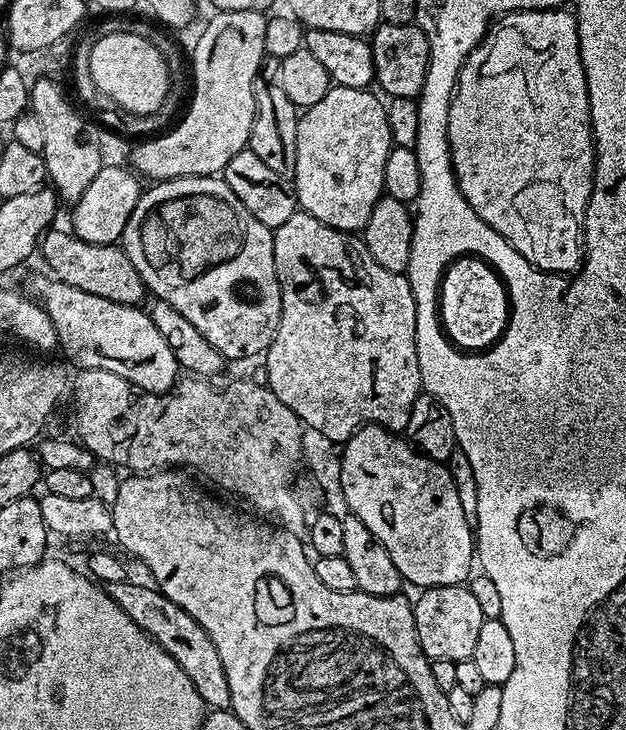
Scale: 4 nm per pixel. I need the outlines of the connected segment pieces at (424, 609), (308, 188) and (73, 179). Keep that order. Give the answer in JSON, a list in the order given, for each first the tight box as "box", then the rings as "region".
[{"box":[415,586,486,661],"region":[[[437,586],[421,591],[420,601],[415,601],[416,637],[420,639],[420,649],[429,661],[434,660],[471,660],[474,654],[474,642],[478,642],[478,630],[482,630],[482,622],[486,617],[482,614],[482,606],[474,599],[471,587]]]},{"box":[294,86,394,233],"region":[[[333,86],[314,106],[299,113],[296,125],[294,195],[297,205],[318,218],[318,222],[326,222],[326,226],[359,233],[374,206],[385,195],[386,158],[394,146],[385,101],[367,88]]]},{"box":[30,78,104,202],"region":[[[45,78],[35,80],[30,86],[30,111],[42,121],[46,137],[42,155],[47,179],[61,201],[75,202],[86,194],[86,186],[94,182],[94,174],[104,167],[98,144],[101,129],[76,112],[67,94],[54,81]]]}]

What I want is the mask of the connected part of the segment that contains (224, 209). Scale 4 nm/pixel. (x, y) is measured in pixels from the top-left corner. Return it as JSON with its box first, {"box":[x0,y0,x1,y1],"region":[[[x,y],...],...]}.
{"box":[122,175,282,361],"region":[[[219,175],[210,176],[179,176],[173,180],[162,180],[151,185],[152,189],[141,191],[138,206],[134,206],[134,214],[126,222],[126,230],[122,237],[122,252],[128,255],[128,260],[132,263],[132,268],[144,279],[144,284],[153,293],[155,299],[170,302],[178,314],[184,315],[204,336],[210,346],[214,346],[220,351],[220,355],[225,361],[244,360],[247,356],[256,356],[267,353],[272,345],[272,339],[276,336],[276,331],[280,325],[280,311],[282,310],[282,298],[280,297],[280,283],[276,277],[276,267],[274,266],[274,242],[272,241],[273,229],[262,226],[242,202],[238,202],[238,194],[230,190],[230,186]]]}

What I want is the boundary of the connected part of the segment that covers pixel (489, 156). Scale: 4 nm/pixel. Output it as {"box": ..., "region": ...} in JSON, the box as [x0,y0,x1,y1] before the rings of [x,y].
{"box":[448,8,596,274],"region":[[[535,8],[534,10],[526,10],[525,12],[505,12],[499,17],[500,25],[493,27],[486,33],[484,39],[480,41],[477,48],[473,48],[471,54],[464,59],[464,65],[460,68],[460,74],[456,81],[456,91],[452,93],[452,101],[450,102],[450,110],[448,111],[448,151],[452,155],[452,172],[456,176],[456,184],[460,188],[460,192],[466,198],[466,202],[474,210],[474,214],[478,218],[482,218],[482,222],[486,224],[489,230],[495,234],[501,241],[510,246],[514,246],[516,256],[526,258],[526,262],[530,262],[534,267],[540,268],[543,272],[555,272],[557,274],[569,274],[574,268],[579,269],[584,259],[584,215],[588,209],[588,199],[592,196],[592,185],[594,183],[594,173],[596,171],[596,150],[592,139],[592,119],[588,113],[588,83],[584,77],[584,67],[582,66],[582,58],[580,57],[580,35],[576,32],[576,18],[571,11],[559,8]]]}

